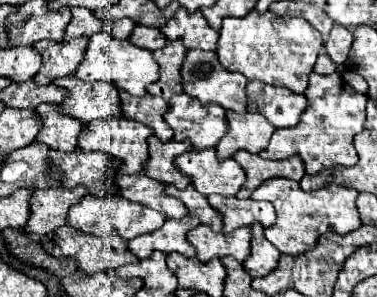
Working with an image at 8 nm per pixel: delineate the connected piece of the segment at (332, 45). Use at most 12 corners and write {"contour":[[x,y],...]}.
{"contour":[[334,26],[324,50],[334,64],[348,58],[352,32]]}

